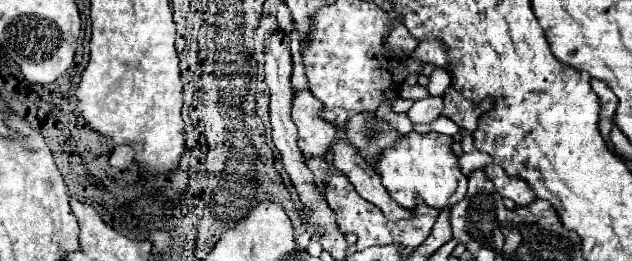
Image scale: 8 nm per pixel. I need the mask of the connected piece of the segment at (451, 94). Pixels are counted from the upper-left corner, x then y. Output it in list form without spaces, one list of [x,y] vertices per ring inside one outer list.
[[[450,86],[444,92],[442,114],[448,116],[450,120],[454,120],[460,128],[466,128],[468,132],[474,132],[478,128],[480,116],[488,114],[488,110],[492,110],[492,100],[484,100],[484,102],[480,102],[480,106],[476,106],[468,98],[464,98],[454,86]]]

